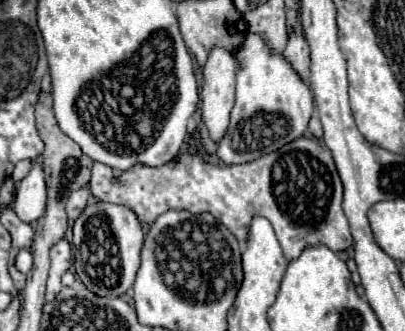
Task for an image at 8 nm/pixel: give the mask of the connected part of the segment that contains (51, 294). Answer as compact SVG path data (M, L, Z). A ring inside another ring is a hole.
M65 237L51 247L51 269L49 269L49 279L47 279L45 301L53 301L57 297L57 293L63 289L61 277L71 267L71 257L73 257L71 245Z

